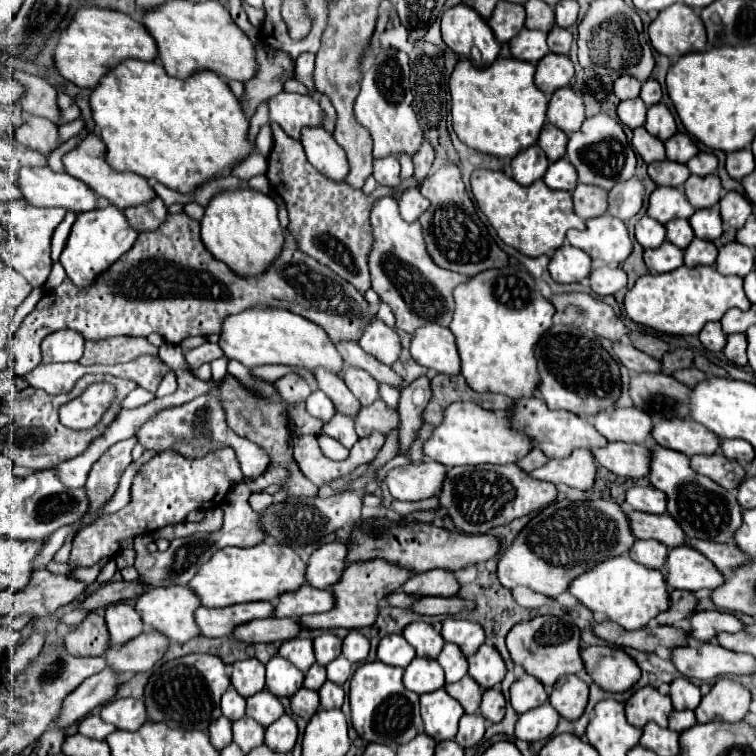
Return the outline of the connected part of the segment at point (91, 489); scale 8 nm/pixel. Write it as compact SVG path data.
M134 436L114 444L92 466L88 480L86 480L86 498L88 498L88 504L90 504L90 510L86 512L86 516L100 512L106 506L106 502L114 496L122 472L132 462L130 452L132 452L134 444L136 444Z

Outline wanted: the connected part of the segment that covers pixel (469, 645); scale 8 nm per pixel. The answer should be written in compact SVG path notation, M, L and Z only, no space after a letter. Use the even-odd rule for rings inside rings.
M446 618L442 622L442 638L454 642L466 656L472 656L484 644L484 630L480 624L460 618Z

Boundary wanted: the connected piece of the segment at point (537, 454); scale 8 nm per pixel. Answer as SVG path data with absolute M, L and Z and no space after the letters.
M530 450L522 460L518 460L518 466L520 466L520 470L524 470L524 472L532 472L534 468L538 468L540 464L544 464L548 458L540 452L540 450Z

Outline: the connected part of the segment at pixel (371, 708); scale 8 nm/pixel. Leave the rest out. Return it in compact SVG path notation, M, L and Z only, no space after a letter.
M366 662L354 672L350 680L352 726L364 740L396 748L422 732L418 694L410 690L406 692L406 686L402 684L402 674L404 668L388 666L382 662Z

